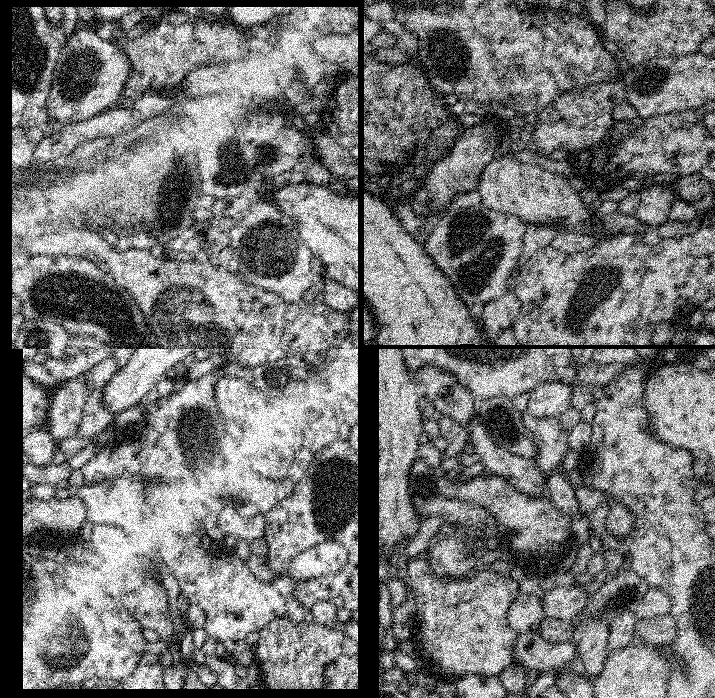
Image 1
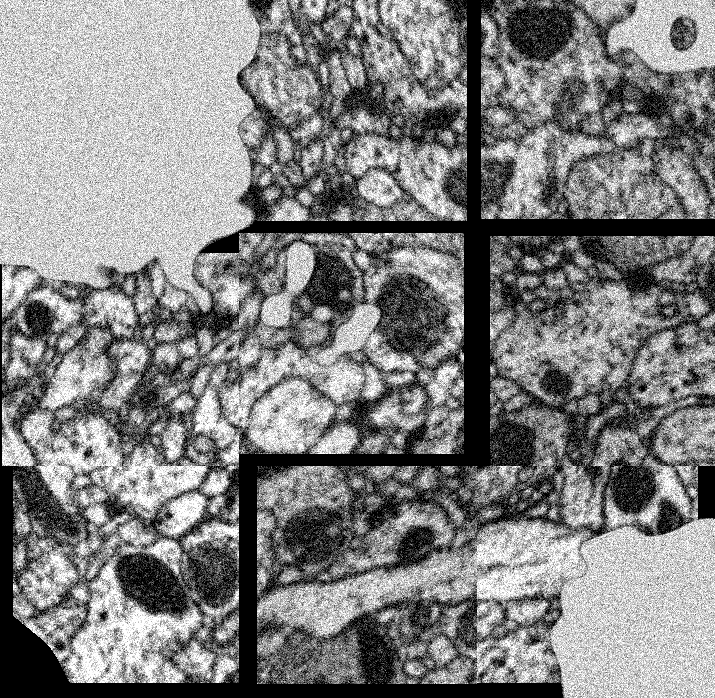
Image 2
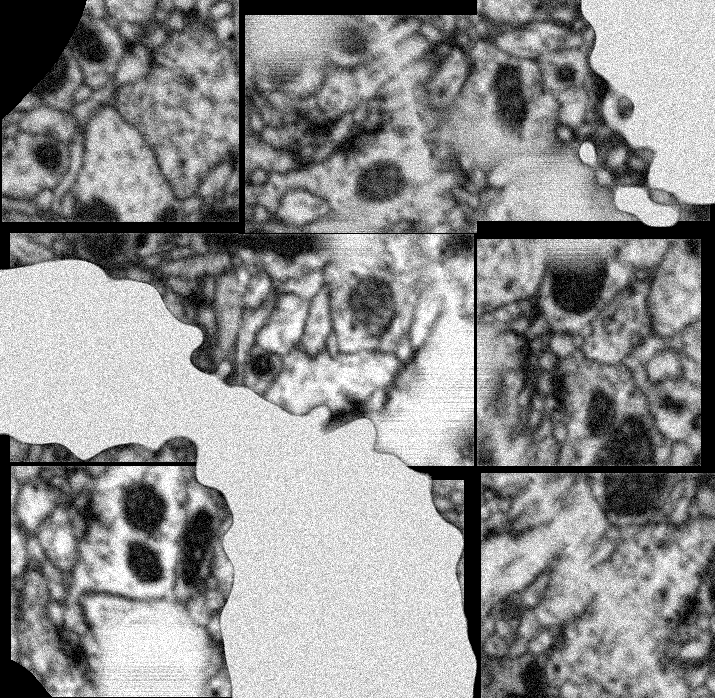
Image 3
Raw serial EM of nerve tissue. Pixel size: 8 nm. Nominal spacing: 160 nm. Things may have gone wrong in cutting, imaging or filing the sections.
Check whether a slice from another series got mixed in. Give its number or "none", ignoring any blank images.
none

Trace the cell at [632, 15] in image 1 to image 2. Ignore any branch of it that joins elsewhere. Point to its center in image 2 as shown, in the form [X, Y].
[676, 166]

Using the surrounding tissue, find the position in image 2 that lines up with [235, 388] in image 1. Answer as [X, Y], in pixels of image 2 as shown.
[382, 0]

